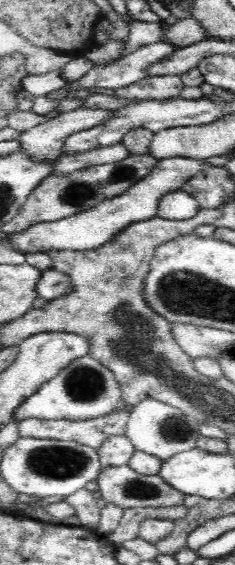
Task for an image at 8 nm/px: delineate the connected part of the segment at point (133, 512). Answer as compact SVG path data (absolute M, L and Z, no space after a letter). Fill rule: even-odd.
M183 504L169 508L129 508L124 510L121 522L117 526L117 529L108 533L106 538L115 545L122 545L126 541L138 537L139 525L141 521L145 521L145 519L165 519L175 521L183 518L187 513L188 508Z

